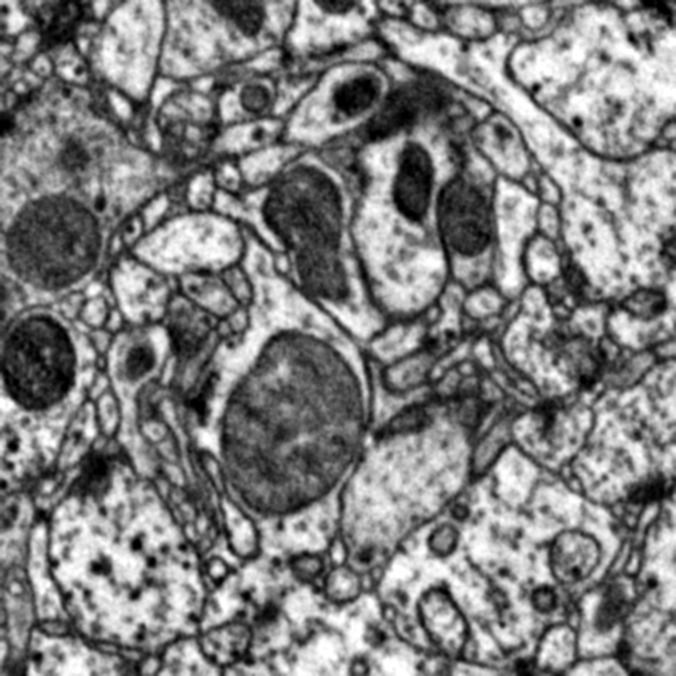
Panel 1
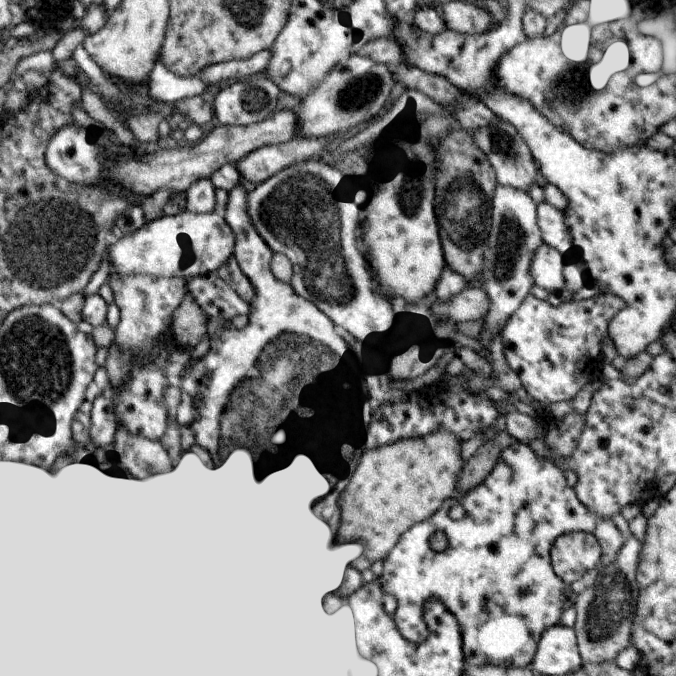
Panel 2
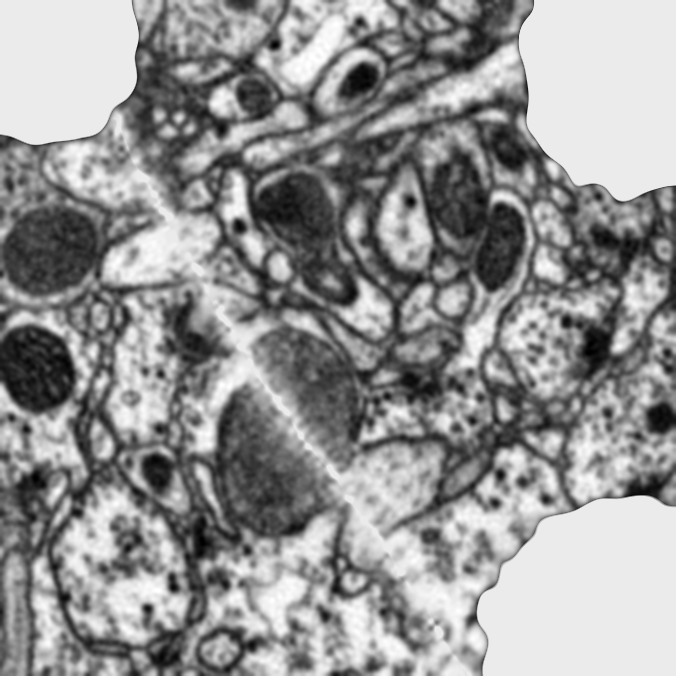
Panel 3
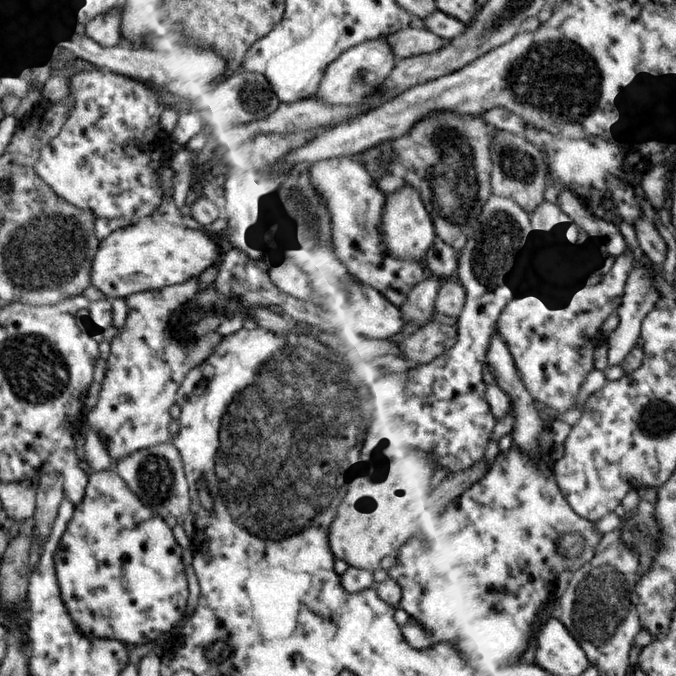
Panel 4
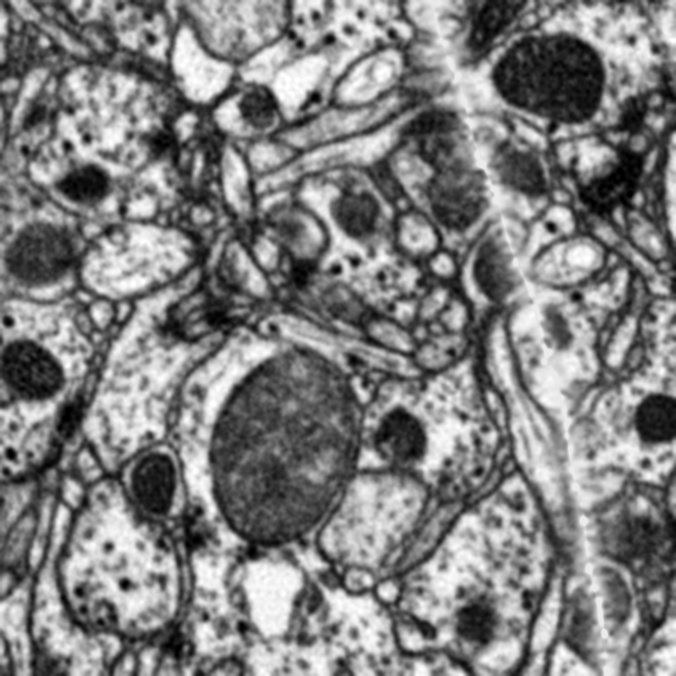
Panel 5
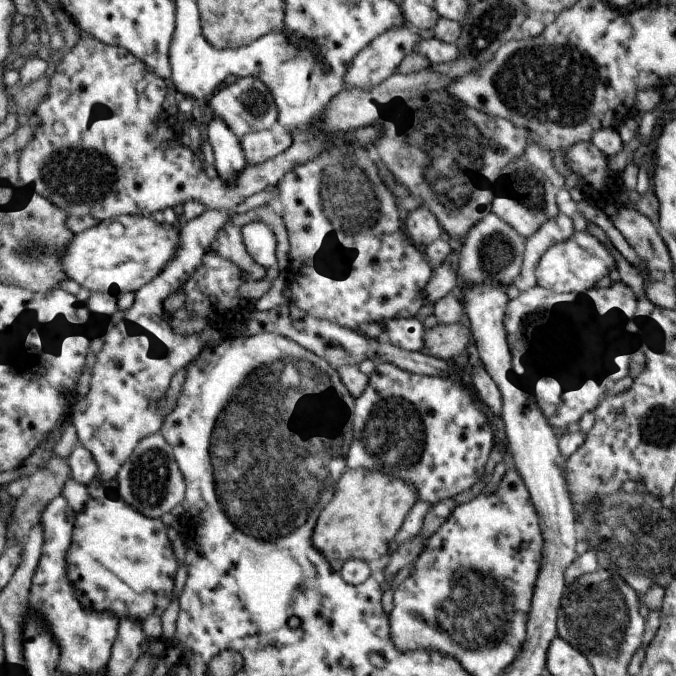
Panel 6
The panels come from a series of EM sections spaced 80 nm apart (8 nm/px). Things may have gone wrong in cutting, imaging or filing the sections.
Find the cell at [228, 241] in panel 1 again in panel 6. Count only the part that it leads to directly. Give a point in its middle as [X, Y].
[108, 264]

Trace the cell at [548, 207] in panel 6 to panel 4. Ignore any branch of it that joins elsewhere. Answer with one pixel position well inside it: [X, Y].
[520, 171]

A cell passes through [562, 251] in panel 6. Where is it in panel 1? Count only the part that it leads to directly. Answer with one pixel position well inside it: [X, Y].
[544, 265]

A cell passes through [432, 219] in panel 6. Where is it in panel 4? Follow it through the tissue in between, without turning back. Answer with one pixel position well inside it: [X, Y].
[407, 229]

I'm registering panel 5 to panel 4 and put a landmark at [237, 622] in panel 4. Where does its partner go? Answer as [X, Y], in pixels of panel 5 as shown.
[236, 623]

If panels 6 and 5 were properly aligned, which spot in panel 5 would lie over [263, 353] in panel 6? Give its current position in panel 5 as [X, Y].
[265, 360]

